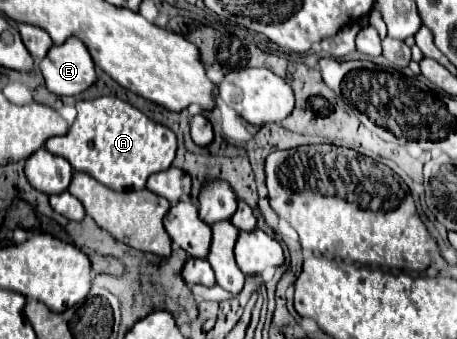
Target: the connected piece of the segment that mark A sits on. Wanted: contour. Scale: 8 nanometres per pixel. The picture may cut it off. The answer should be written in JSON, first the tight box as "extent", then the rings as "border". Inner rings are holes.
{"extent":[45,96,175,192],"border":[[[115,96],[79,100],[77,118],[69,132],[45,142],[47,152],[69,160],[73,170],[87,172],[97,182],[117,192],[143,190],[151,174],[171,166],[175,148],[175,134],[167,126],[149,120],[143,112]]]}

